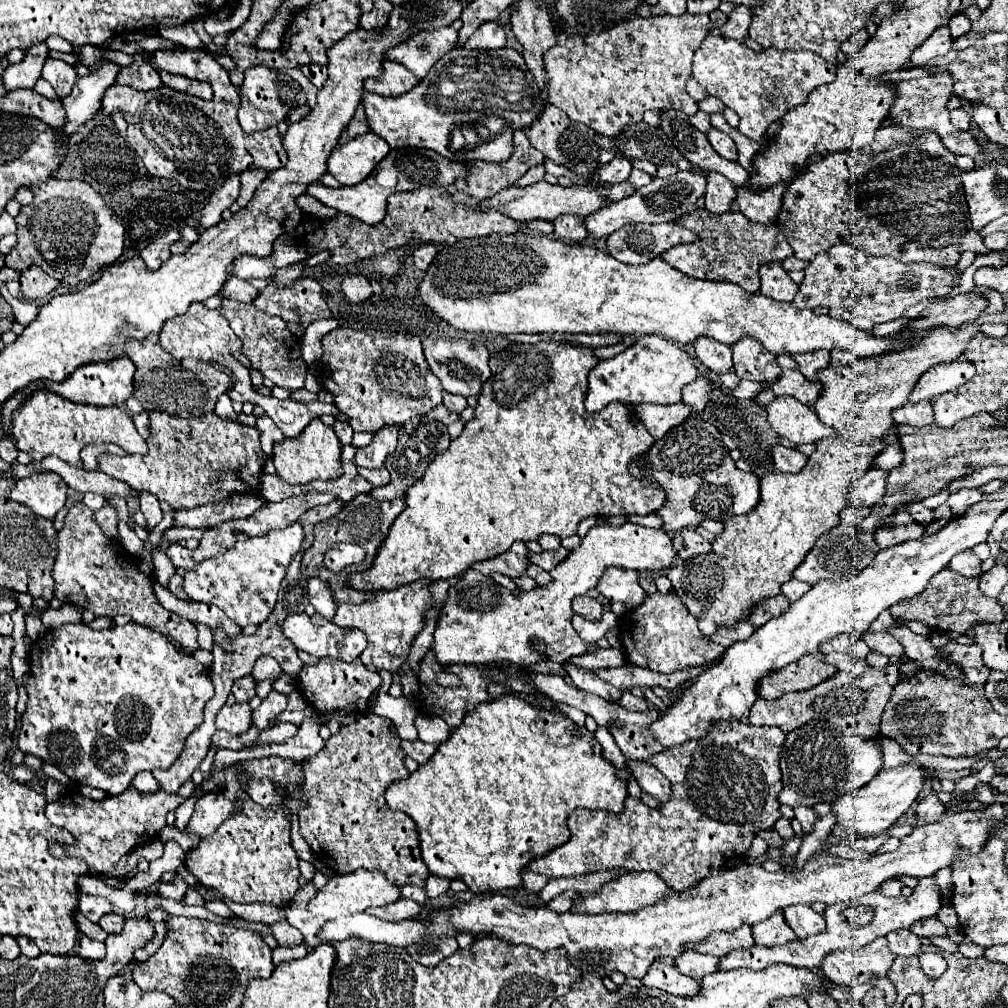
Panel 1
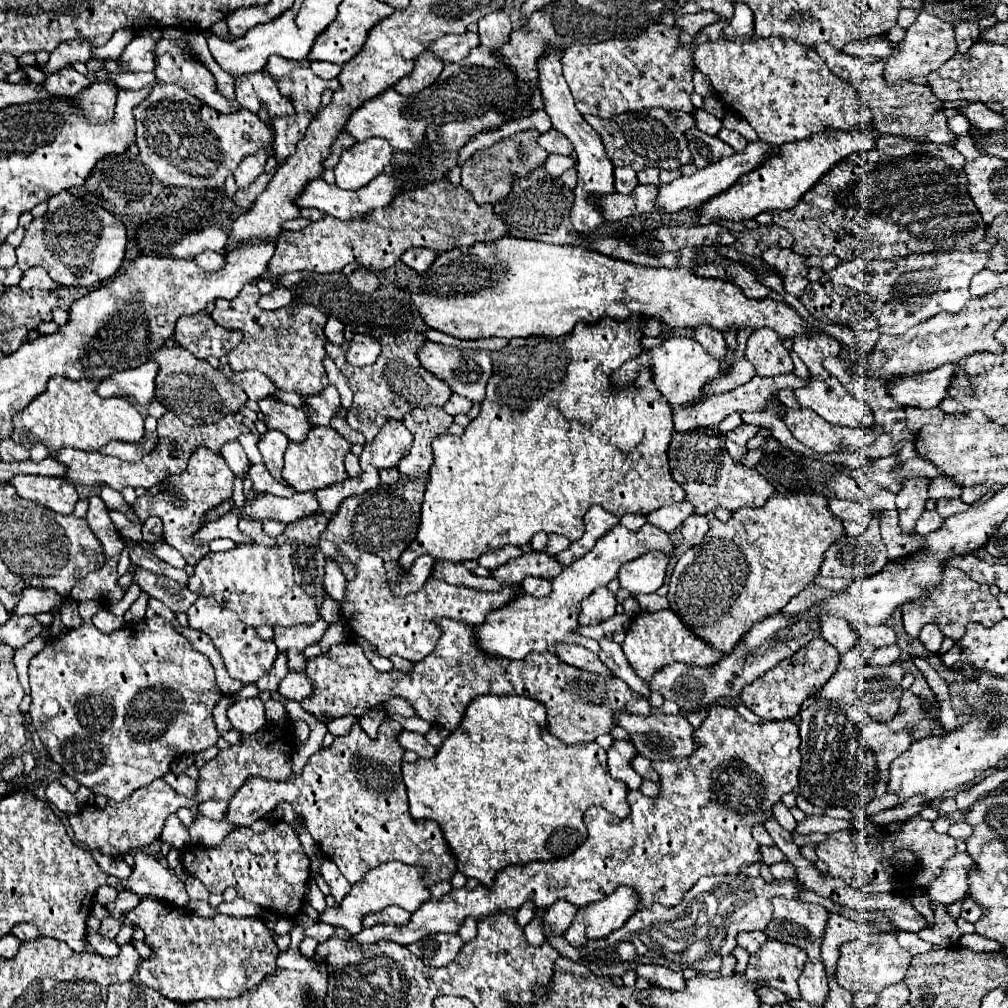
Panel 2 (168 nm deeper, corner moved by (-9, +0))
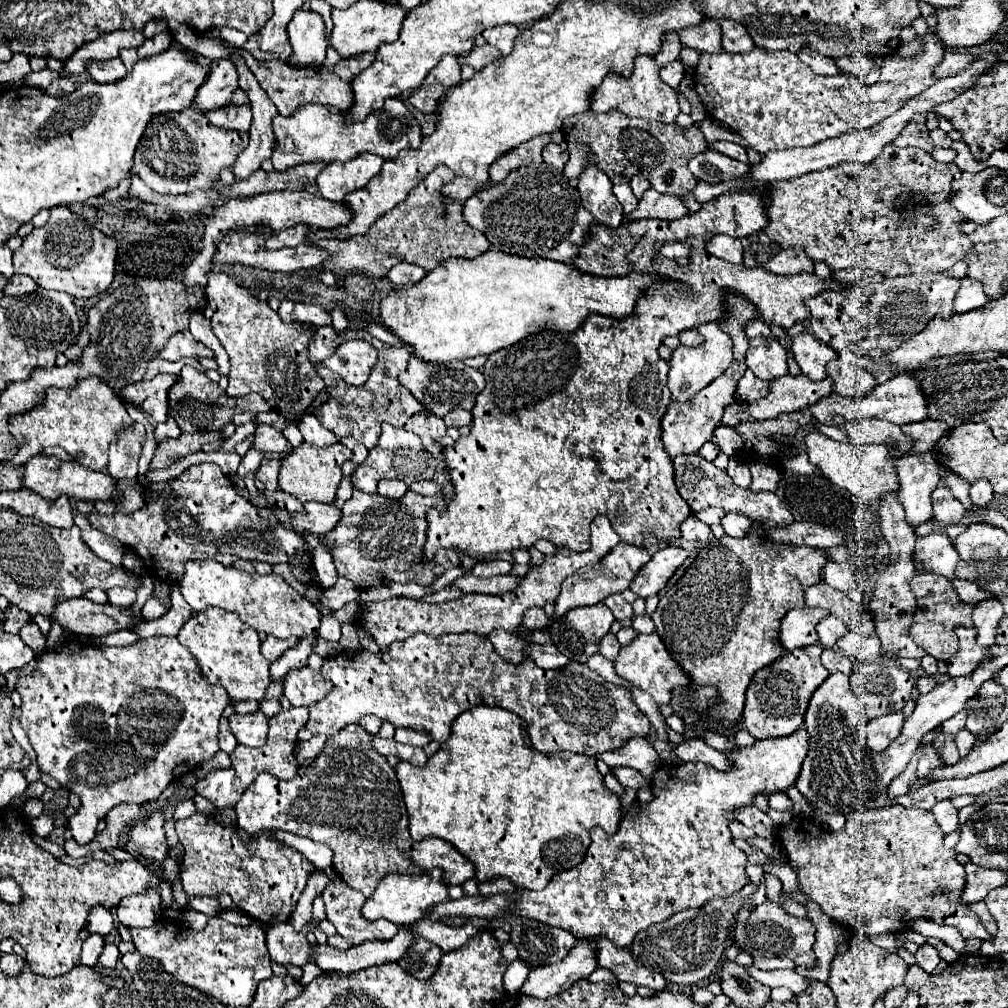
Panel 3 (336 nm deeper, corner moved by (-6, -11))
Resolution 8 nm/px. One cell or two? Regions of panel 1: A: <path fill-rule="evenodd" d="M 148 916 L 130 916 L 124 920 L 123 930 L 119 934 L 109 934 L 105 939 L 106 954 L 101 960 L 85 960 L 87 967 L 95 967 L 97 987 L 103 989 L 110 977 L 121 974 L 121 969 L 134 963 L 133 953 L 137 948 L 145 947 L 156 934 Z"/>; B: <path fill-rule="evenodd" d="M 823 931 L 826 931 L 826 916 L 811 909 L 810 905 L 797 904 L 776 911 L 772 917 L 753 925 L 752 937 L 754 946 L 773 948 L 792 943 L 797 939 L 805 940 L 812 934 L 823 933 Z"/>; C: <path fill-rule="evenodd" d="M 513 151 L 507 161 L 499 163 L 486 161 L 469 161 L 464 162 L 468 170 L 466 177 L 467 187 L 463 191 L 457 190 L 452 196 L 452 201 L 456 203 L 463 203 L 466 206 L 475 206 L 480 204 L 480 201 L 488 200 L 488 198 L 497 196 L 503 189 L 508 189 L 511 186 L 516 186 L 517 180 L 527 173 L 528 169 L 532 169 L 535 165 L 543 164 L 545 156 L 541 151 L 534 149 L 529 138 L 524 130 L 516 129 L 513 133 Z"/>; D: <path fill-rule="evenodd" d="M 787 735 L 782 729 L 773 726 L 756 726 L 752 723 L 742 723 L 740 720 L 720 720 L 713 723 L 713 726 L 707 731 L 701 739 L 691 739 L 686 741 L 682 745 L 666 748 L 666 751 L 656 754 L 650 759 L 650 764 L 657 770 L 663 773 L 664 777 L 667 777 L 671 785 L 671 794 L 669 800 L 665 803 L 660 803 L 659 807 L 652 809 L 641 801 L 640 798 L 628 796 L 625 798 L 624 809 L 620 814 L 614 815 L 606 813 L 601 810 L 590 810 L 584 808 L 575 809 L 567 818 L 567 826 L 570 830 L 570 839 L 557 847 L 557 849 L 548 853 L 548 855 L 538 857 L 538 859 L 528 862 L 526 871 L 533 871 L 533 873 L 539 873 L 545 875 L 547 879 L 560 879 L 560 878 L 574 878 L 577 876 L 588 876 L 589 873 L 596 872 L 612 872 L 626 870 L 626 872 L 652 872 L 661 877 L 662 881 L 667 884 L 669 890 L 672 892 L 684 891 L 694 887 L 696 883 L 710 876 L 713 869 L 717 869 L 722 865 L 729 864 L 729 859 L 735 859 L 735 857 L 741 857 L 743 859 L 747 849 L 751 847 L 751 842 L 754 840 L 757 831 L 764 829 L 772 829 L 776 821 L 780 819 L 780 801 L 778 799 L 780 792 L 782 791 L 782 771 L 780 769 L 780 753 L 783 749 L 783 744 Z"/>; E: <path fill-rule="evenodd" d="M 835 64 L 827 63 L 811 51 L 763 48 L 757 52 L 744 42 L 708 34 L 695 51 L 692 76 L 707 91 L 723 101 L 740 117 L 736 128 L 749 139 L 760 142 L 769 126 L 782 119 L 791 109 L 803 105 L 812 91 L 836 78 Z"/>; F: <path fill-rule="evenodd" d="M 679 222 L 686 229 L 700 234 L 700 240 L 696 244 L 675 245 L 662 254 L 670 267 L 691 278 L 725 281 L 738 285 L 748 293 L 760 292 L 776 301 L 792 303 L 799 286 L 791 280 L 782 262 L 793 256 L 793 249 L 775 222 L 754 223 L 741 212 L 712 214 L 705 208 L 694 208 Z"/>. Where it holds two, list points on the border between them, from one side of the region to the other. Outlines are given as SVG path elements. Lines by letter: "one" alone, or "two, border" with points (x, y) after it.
A: one
B: two, border (782, 910), (784, 922), (797, 938)
C: one
D: one
E: one
F: two, border (782, 261), (766, 261), (758, 268), (760, 291)

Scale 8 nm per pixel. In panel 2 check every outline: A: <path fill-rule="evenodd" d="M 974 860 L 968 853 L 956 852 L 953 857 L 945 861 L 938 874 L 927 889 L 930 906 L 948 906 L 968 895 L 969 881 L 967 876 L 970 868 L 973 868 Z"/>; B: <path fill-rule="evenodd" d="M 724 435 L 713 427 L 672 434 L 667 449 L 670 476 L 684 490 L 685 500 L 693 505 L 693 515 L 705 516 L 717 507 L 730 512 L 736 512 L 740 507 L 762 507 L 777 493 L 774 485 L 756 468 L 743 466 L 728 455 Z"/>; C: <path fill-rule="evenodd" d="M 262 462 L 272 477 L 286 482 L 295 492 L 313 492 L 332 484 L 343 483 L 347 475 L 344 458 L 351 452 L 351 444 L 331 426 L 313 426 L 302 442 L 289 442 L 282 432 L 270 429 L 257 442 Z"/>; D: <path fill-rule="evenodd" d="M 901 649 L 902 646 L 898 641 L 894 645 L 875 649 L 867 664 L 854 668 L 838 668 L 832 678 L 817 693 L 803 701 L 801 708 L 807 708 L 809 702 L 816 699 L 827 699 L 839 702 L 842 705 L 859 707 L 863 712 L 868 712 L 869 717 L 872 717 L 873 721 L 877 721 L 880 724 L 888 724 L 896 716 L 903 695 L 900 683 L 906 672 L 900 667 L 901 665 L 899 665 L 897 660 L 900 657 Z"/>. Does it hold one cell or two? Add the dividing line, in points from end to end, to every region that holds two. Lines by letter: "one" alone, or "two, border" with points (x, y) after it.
A: one
B: one
C: two, border (288, 441), (283, 453), (282, 480)
D: two, border (897, 661), (875, 668), (867, 664)

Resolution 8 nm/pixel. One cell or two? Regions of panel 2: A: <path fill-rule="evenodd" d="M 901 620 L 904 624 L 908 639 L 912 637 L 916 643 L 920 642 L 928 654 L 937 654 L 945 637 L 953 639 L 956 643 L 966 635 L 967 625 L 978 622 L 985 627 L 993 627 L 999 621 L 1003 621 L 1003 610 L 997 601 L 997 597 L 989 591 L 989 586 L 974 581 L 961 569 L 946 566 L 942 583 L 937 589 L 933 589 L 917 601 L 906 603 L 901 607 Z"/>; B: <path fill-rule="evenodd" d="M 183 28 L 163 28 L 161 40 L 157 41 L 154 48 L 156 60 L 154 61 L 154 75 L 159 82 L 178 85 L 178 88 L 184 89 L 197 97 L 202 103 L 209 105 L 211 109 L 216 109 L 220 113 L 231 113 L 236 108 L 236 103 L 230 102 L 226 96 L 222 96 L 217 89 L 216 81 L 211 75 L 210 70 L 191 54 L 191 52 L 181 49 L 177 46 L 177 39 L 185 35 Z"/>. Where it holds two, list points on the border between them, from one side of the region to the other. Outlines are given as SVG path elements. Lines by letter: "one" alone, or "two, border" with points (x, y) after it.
A: two, border (944, 637), (939, 628), (930, 622), (921, 627), (915, 640)
B: one

